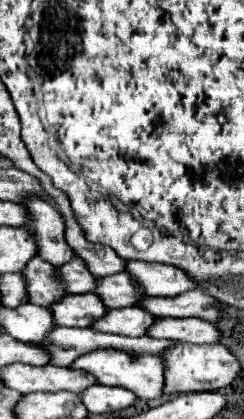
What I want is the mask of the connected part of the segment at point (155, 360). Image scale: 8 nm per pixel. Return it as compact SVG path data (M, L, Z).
M96 350L90 354L80 356L72 368L82 368L86 372L94 372L98 376L98 382L106 386L122 386L132 392L136 392L142 400L158 400L164 396L166 386L166 366L160 356L148 356L148 354L130 354L130 352L118 352L118 350Z

